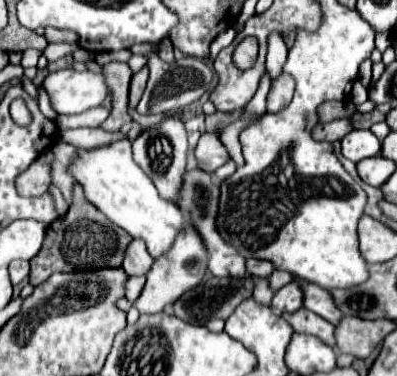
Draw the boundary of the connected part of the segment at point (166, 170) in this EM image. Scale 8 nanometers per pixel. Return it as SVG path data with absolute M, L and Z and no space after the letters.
M173 116L161 122L153 130L145 130L135 142L133 142L133 160L143 168L143 172L151 178L155 188L159 190L159 196L163 200L169 200L177 204L179 192L183 186L183 174L185 174L185 162L187 162L187 130L181 118Z

